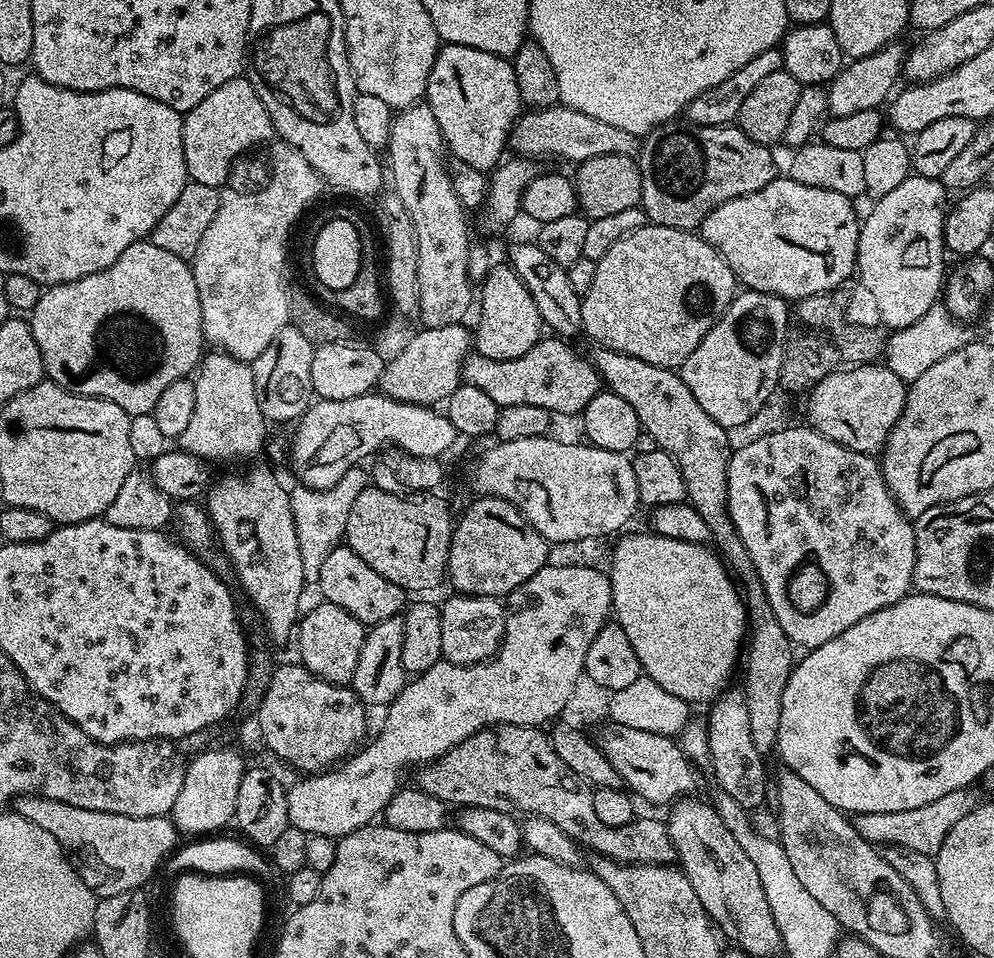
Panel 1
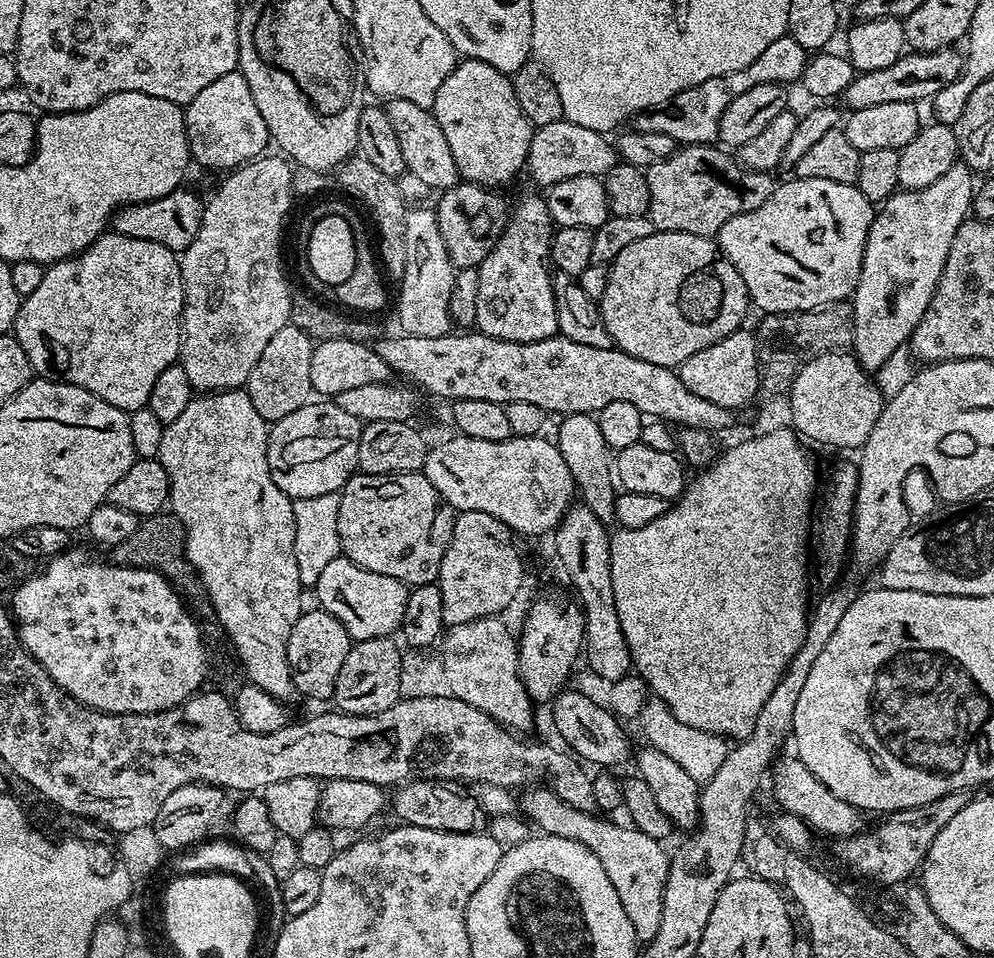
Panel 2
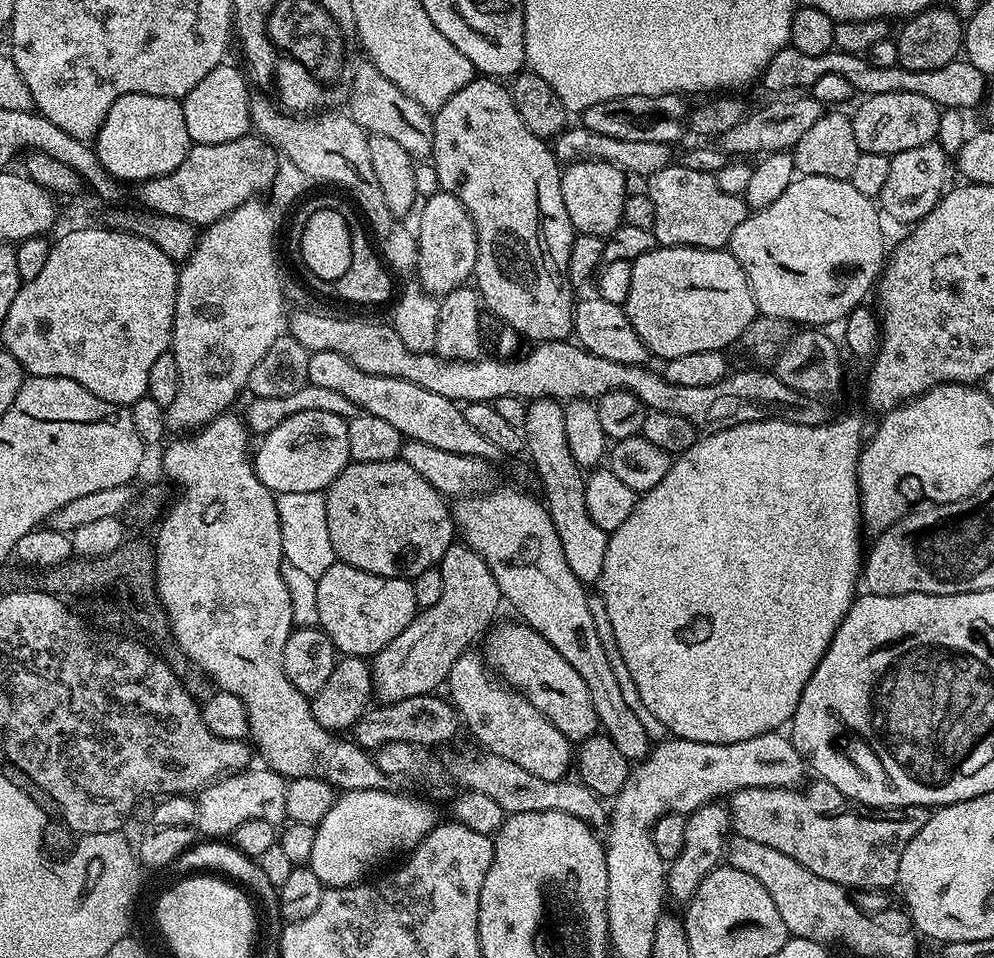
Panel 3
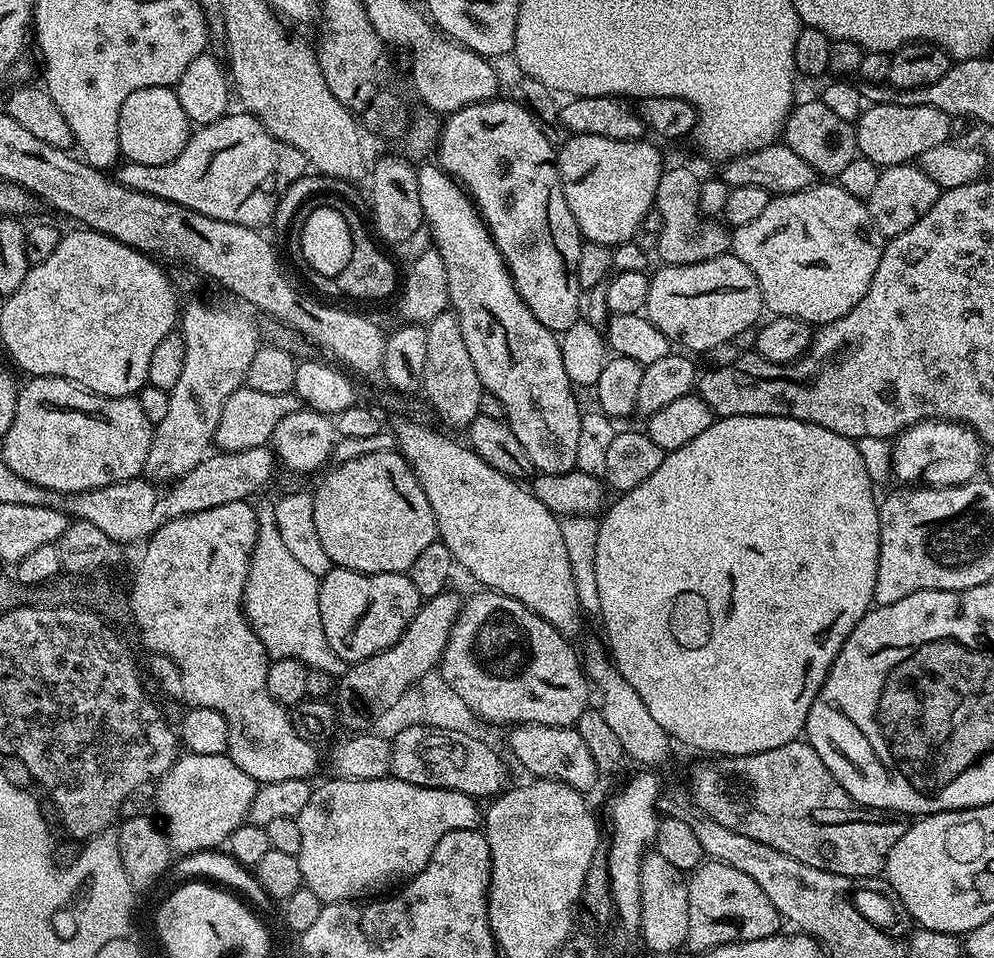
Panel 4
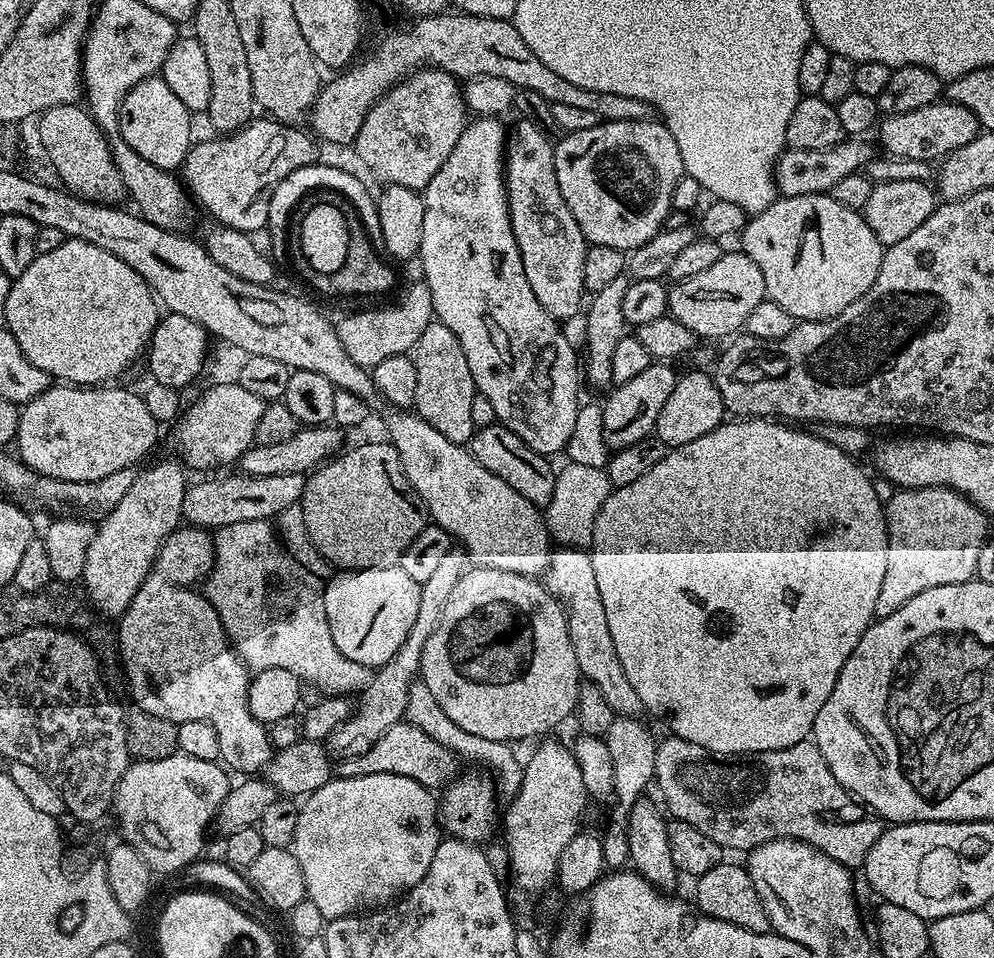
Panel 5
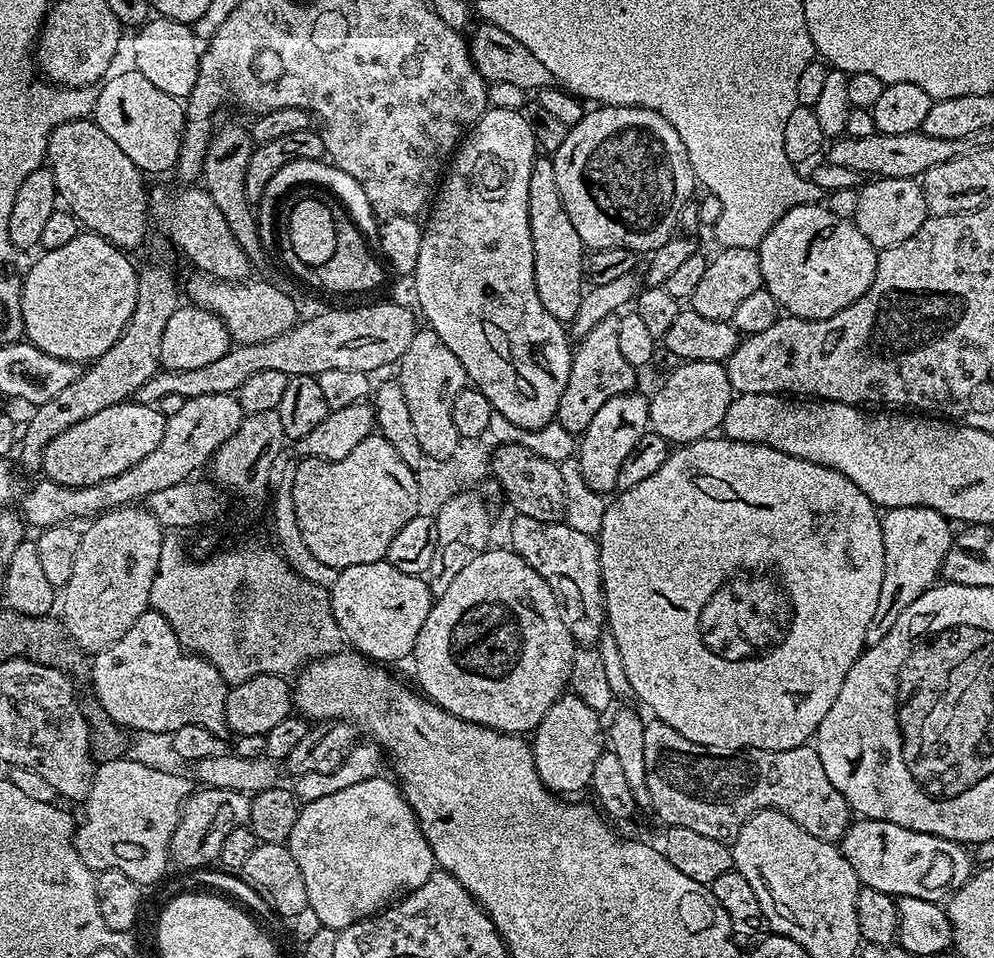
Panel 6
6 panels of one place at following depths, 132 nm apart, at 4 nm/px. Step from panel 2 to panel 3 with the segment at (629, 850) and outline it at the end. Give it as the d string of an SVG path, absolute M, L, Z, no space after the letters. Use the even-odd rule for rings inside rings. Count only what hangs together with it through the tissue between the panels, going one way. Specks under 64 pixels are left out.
M485 751L480 755L484 756L467 756L464 752L456 752L452 757L447 757L448 773L461 789L486 794L486 798L494 798L494 802L502 806L505 814L558 810L562 814L570 814L586 821L593 829L600 830L605 827L605 801L593 794L585 784L581 784L579 779L538 778L538 774L530 774L530 770L522 770L522 766L516 765L515 762L506 762L506 758L495 756L492 752Z

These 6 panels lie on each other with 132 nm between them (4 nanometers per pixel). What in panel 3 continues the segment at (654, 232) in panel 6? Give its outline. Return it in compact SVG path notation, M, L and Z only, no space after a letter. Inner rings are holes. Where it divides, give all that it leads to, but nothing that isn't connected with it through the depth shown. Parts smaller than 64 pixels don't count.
M578 160L561 171L562 202L566 202L566 214L570 214L570 222L577 233L607 238L620 227L624 218L624 199L630 191L630 185L624 180L627 180L626 173L605 160Z

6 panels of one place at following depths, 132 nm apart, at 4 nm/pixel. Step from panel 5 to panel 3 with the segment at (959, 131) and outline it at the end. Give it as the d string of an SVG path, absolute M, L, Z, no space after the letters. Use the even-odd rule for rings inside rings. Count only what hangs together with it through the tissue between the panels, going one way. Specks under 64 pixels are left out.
M895 92L874 94L861 101L856 112L851 113L854 138L861 152L891 157L902 150L914 150L914 146L926 146L937 139L942 108L930 98L913 92Z

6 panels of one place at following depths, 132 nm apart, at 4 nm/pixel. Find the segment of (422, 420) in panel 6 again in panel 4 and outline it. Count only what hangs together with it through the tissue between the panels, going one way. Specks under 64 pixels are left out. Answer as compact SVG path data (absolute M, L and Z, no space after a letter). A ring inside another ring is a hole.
M449 310L438 314L438 318L426 325L426 370L422 393L450 427L464 430L480 414L481 391L478 370L474 370L474 362L470 362L456 313Z

